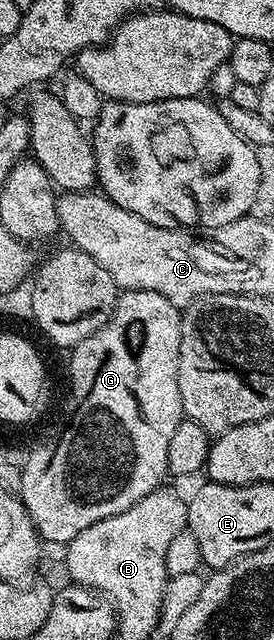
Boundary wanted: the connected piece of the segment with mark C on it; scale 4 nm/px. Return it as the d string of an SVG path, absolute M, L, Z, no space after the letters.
M101 193L59 194L56 213L61 234L108 269L119 289L160 293L179 309L189 307L203 295L240 295L240 275L236 275L234 261L218 249L213 238L197 239L186 229L153 227Z

